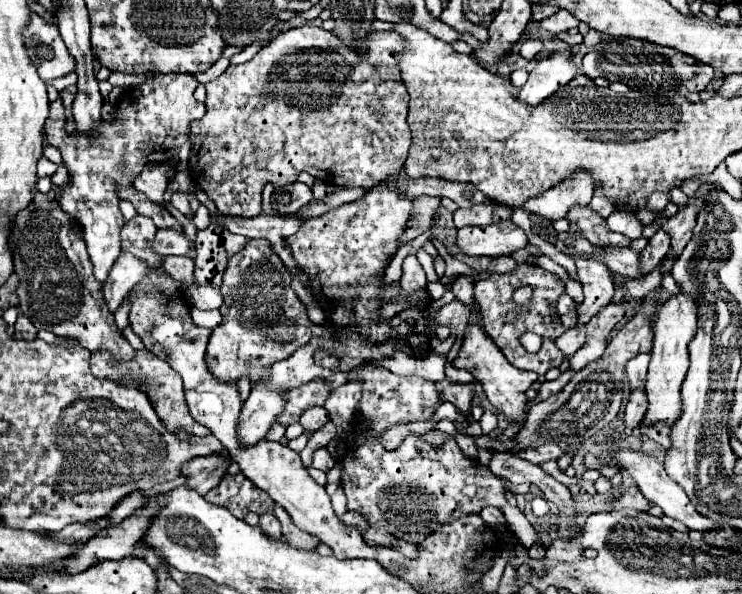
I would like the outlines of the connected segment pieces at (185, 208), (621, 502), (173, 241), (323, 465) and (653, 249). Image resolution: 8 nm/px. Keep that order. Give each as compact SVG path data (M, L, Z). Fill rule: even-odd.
M173 194L171 198L171 204L185 216L191 216L191 206L189 206L189 200L185 198L185 194Z
M629 488L619 500L617 500L617 504L613 506L613 510L619 510L619 508L633 508L633 510L647 510L647 500L643 498L643 494L639 494L639 488Z
M161 228L155 236L155 250L159 254L189 254L191 250L191 240L183 230L173 230L173 228Z
M324 447L314 452L312 466L323 472L328 472L334 465L336 460L329 455L324 453Z
M659 228L655 232L655 236L649 240L647 248L641 252L643 254L643 262L647 262L647 270L649 272L665 258L665 254L669 252L669 246L671 246L671 236L663 228Z

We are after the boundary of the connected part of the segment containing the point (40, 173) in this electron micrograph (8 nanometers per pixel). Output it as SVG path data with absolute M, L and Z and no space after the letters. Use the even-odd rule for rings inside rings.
M41 156L37 163L37 177L43 178L47 176L51 176L53 172L57 170L57 164L53 164L53 162L49 161L45 156Z

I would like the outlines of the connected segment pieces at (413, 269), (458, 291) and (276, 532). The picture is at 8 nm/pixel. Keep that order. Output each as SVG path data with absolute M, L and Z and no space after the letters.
M409 254L403 260L403 276L401 276L401 288L403 292L413 292L419 288L427 286L427 278L425 278L425 270L421 268L419 260L415 254Z
M459 276L459 282L453 284L453 292L455 292L455 298L471 306L473 304L473 278Z
M265 512L259 516L259 526L263 526L263 530L267 530L267 534L271 534L273 538L281 536L281 524L271 512Z

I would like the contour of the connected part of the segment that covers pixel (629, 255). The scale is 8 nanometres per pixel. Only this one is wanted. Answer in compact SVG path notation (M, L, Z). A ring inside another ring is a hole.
M595 250L593 254L581 254L587 258L595 258L599 262L603 262L611 272L617 272L625 278L635 278L641 280L645 278L645 274L641 272L641 256L637 250L615 250L615 254L603 254L603 250Z

